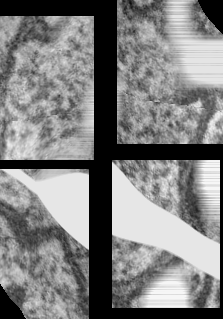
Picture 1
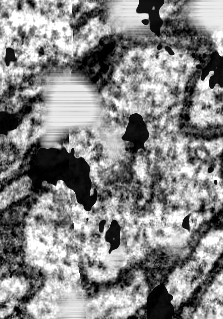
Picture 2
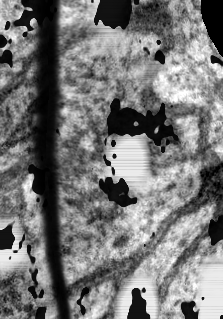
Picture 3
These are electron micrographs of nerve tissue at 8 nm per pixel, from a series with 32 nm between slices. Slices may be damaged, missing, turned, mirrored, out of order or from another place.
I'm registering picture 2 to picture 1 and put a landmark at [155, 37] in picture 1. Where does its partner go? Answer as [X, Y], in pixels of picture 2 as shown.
[36, 240]

